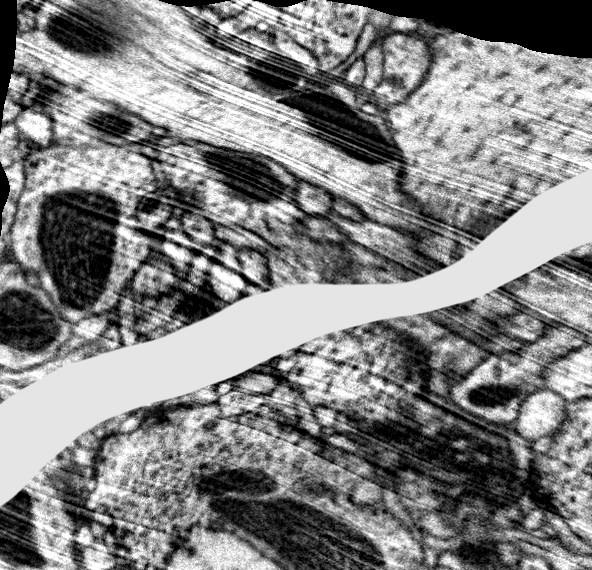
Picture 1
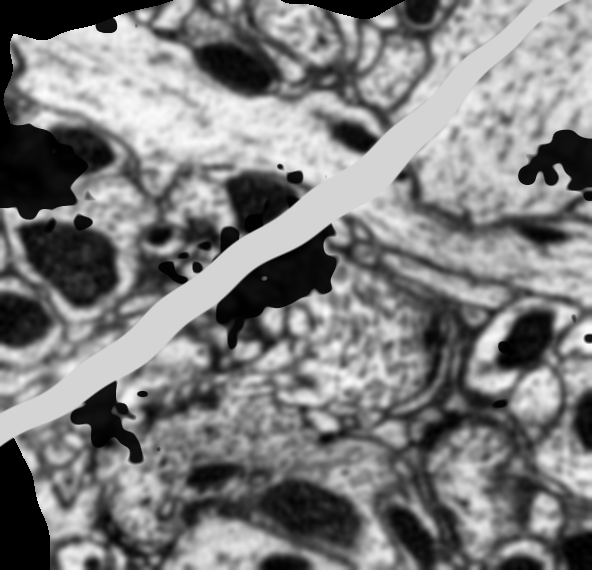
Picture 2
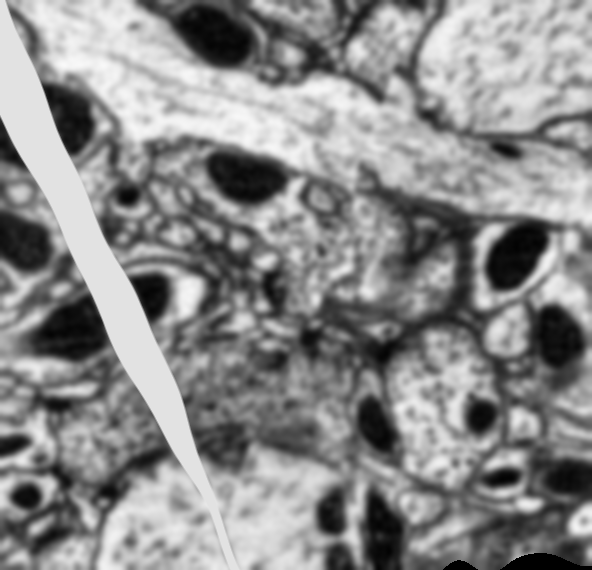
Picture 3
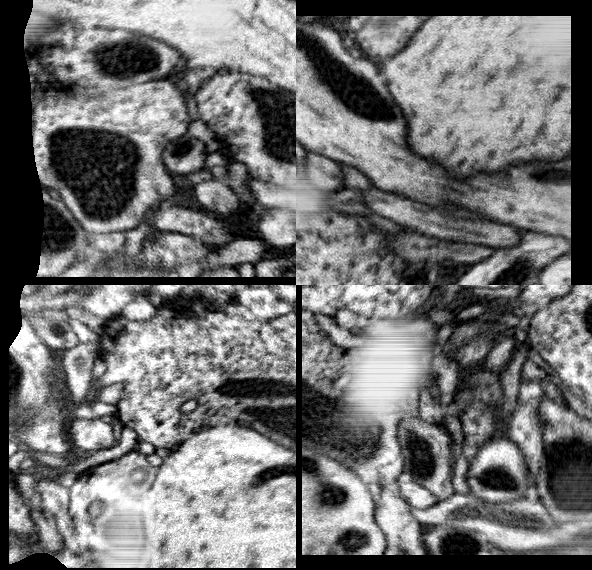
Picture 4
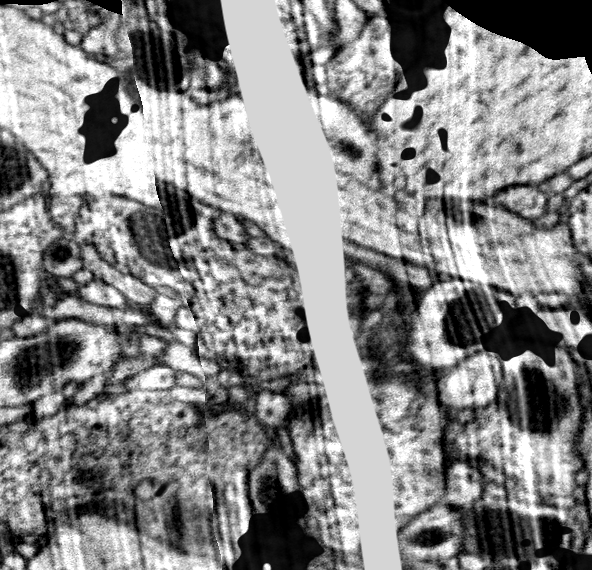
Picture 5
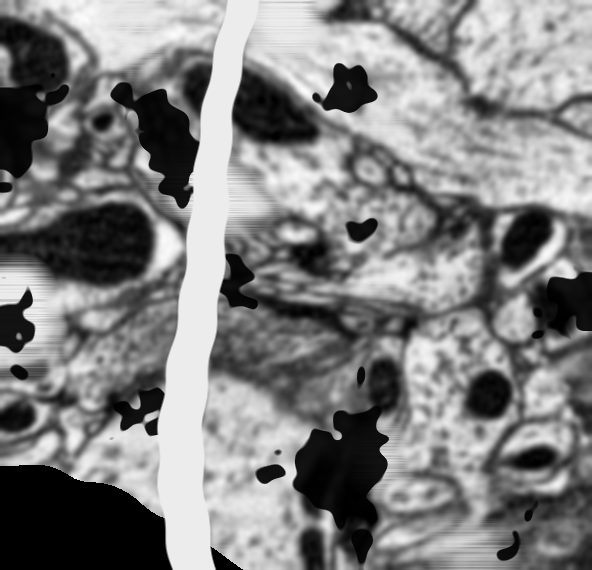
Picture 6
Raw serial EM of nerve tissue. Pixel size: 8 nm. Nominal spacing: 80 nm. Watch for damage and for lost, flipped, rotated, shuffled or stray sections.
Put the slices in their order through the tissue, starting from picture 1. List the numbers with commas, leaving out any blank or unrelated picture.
1, 4, 2, 5, 3, 6

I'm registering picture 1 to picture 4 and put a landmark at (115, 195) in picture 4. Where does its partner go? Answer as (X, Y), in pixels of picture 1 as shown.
(94, 271)

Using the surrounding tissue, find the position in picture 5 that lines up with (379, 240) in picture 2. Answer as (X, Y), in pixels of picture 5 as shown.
(270, 236)

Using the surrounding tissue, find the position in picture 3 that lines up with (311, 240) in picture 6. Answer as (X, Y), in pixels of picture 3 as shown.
(281, 270)

